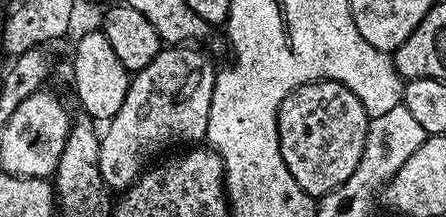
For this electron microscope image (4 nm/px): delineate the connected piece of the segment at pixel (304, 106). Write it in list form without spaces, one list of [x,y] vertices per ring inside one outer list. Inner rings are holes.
[[[340,79],[300,85],[282,99],[278,114],[280,147],[290,155],[288,170],[304,193],[319,199],[346,184],[364,154],[369,120],[358,95]]]

